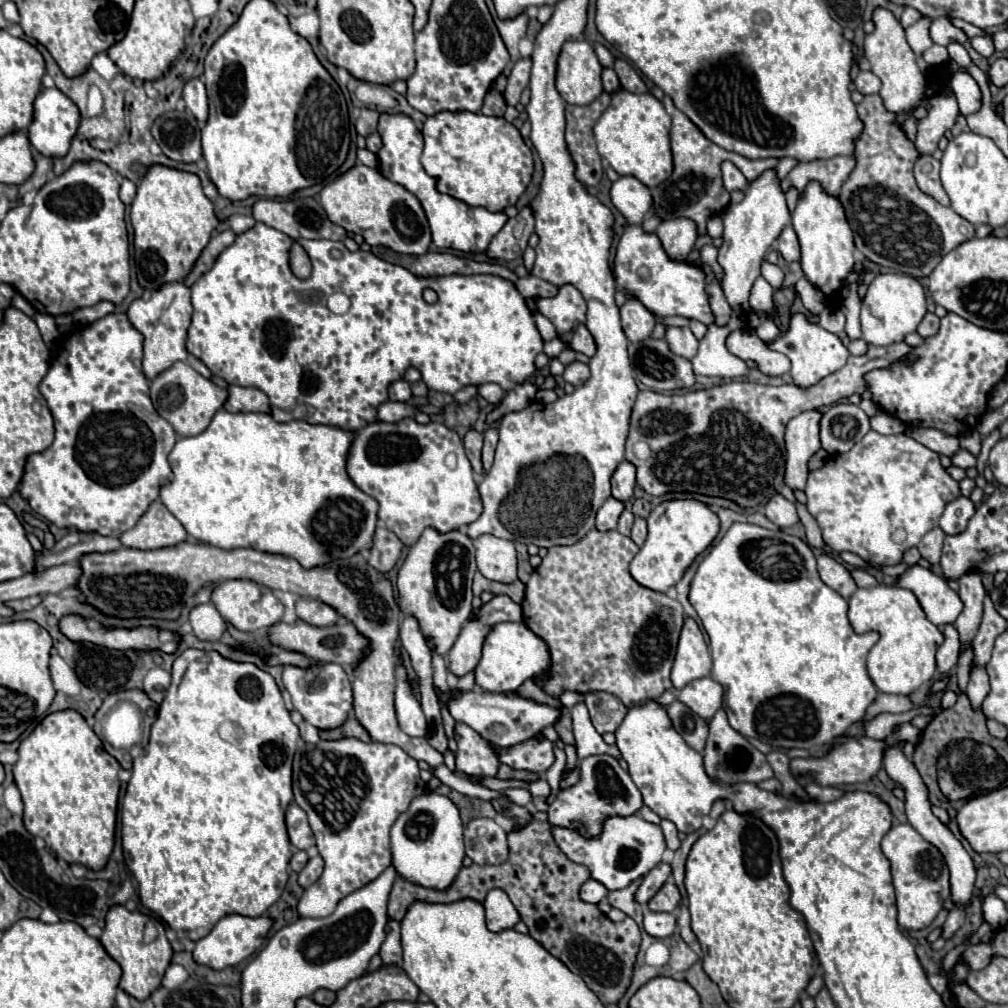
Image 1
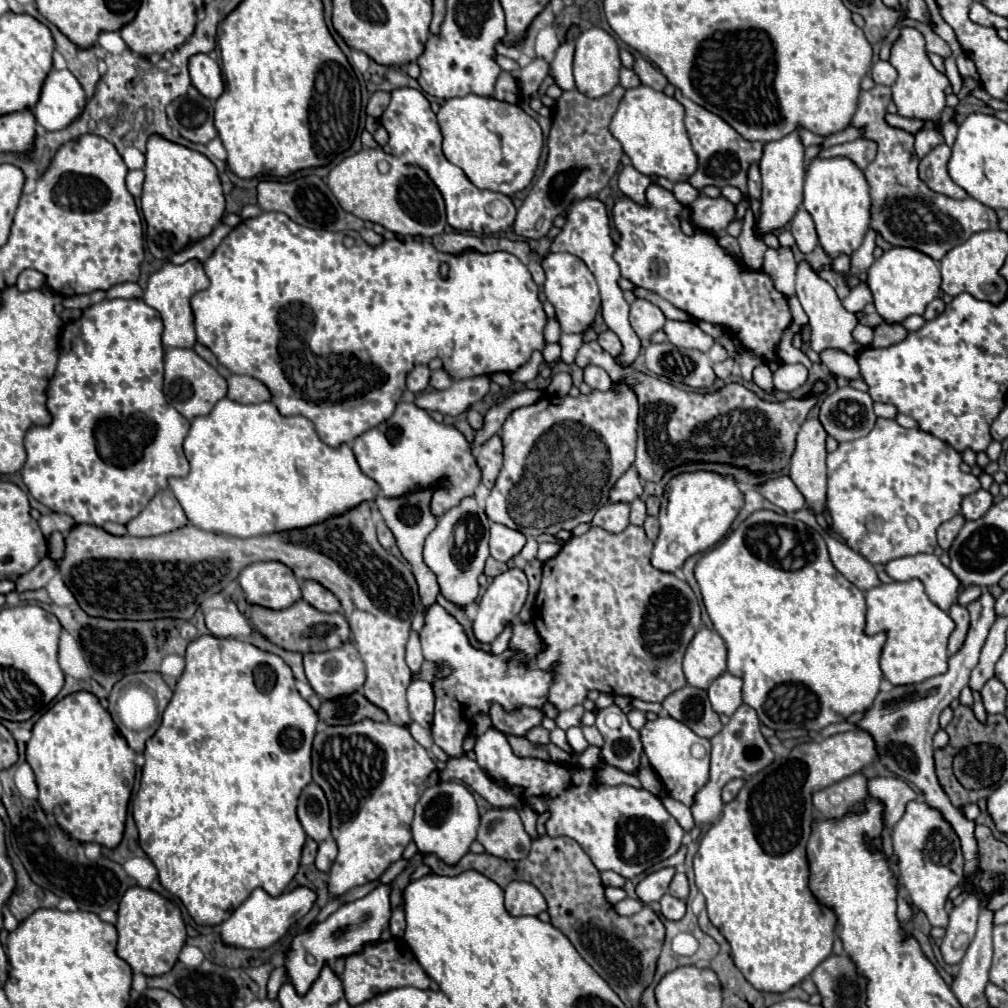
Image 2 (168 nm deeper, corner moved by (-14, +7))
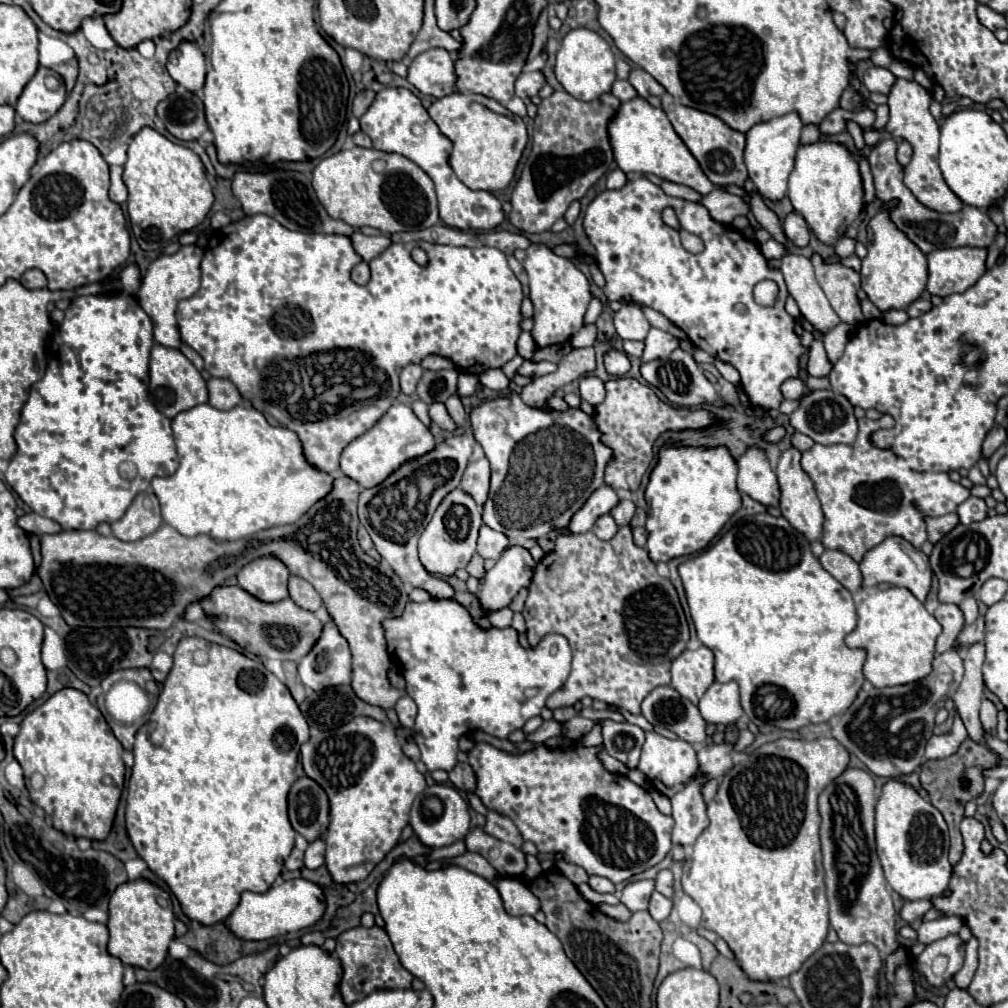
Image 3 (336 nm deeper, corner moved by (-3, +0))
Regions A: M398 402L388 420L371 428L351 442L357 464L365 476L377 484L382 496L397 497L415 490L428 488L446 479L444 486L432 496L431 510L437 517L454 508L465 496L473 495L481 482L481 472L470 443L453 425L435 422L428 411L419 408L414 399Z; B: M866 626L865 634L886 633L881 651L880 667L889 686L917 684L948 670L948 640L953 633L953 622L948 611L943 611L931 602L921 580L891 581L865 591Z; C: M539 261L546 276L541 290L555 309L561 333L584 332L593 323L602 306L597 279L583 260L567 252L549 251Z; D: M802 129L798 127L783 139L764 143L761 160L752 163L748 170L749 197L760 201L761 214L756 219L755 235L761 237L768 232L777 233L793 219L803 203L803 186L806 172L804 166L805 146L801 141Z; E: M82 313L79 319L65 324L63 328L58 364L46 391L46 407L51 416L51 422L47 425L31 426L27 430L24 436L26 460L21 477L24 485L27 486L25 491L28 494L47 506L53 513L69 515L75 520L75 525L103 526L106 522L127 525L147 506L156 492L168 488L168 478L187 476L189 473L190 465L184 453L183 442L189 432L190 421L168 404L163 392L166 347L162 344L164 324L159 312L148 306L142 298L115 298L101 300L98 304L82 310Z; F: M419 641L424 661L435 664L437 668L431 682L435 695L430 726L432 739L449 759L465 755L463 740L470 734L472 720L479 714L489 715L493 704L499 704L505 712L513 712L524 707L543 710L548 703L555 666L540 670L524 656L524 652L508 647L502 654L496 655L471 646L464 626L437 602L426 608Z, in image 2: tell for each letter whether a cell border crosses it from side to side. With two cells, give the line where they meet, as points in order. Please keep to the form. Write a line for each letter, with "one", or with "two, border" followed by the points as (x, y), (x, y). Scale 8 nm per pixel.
A: one
B: one
C: one
D: two, border (758, 163), (761, 178), (760, 201)
E: one
F: one

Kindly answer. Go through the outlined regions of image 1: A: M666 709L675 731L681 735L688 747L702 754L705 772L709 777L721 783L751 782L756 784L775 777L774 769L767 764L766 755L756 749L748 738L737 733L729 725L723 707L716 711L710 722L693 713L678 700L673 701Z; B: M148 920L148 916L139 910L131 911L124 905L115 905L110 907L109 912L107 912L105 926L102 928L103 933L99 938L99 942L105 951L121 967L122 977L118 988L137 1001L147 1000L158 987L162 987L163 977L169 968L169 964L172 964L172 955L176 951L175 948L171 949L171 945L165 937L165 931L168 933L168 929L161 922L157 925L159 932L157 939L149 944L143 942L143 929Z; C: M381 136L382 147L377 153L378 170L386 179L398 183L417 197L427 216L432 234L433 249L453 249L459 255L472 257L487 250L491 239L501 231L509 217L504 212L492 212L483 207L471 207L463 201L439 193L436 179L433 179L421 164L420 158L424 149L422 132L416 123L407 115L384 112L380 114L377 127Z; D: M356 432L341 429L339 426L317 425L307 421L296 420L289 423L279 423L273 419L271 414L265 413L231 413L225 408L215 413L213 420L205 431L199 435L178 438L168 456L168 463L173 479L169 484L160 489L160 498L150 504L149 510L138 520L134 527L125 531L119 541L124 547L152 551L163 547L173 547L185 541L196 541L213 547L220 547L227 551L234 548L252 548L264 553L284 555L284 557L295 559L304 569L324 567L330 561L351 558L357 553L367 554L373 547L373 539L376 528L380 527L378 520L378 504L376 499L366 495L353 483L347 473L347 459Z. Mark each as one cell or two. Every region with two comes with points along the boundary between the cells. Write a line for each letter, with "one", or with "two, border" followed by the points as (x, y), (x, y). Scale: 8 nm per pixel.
A: two, border (708, 722), (708, 733), (702, 753)
B: one
C: one
D: two, border (160, 498), (159, 500), (162, 504), (182, 524), (189, 539)

